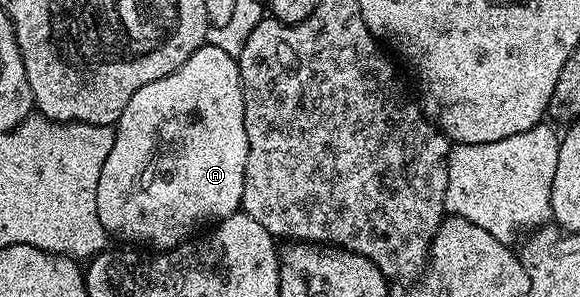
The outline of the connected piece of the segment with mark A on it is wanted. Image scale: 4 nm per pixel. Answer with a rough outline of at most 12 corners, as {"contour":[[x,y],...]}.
{"contour":[[237,59],[141,85],[97,217],[169,251],[243,205]]}

